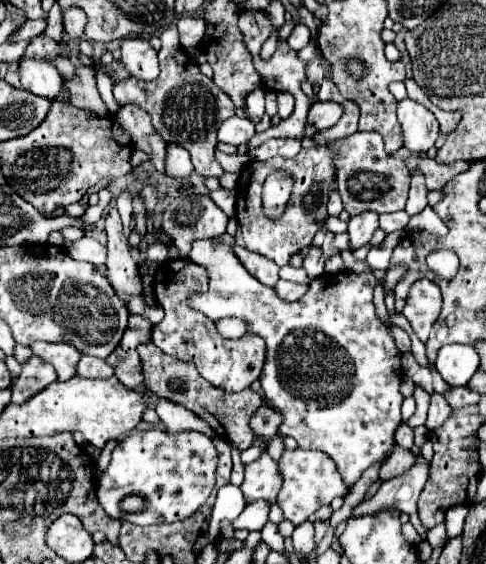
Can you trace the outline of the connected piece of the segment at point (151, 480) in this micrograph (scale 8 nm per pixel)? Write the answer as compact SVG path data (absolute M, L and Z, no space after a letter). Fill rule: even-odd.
M160 428L138 430L118 442L112 460L98 484L98 502L112 518L126 520L138 526L168 524L192 516L212 494L216 482L218 452L202 432L170 434ZM136 496L138 506L132 512L122 510L122 500Z

